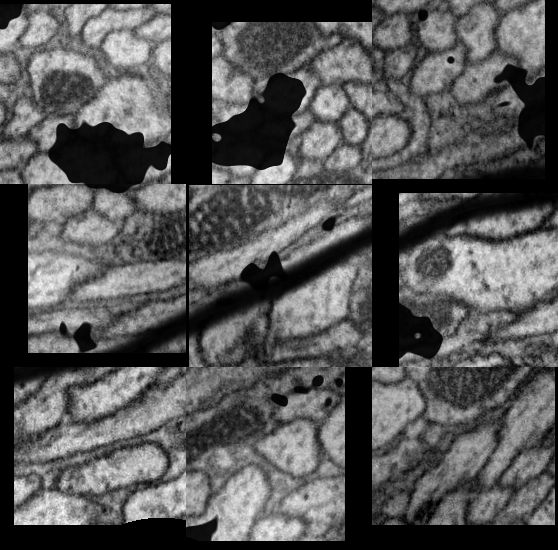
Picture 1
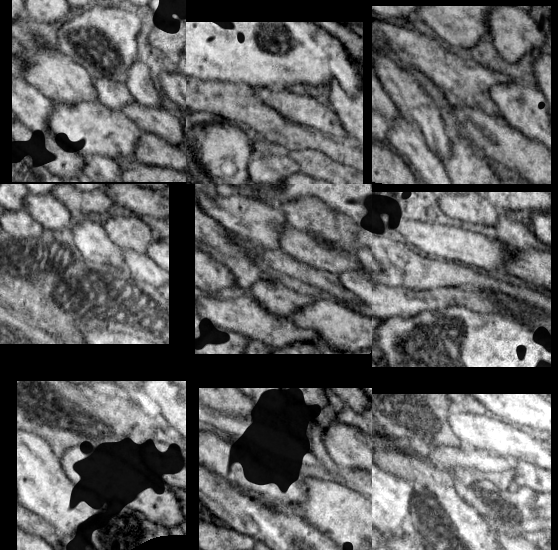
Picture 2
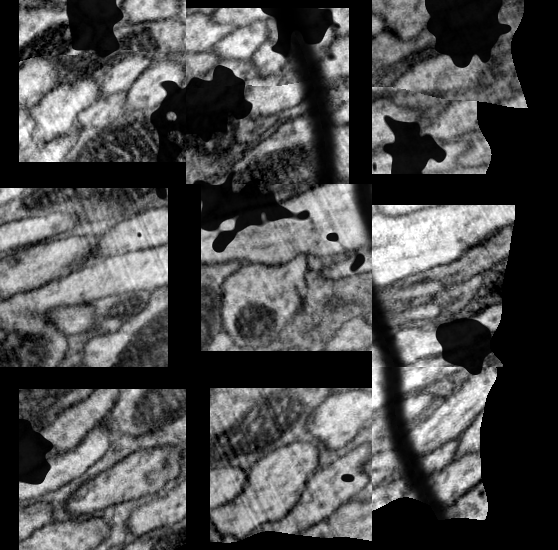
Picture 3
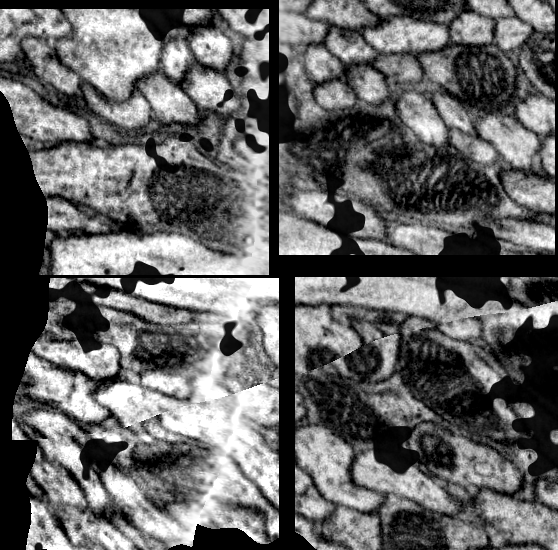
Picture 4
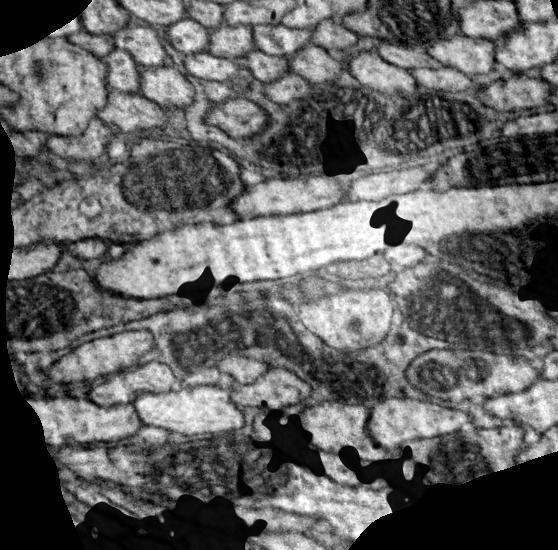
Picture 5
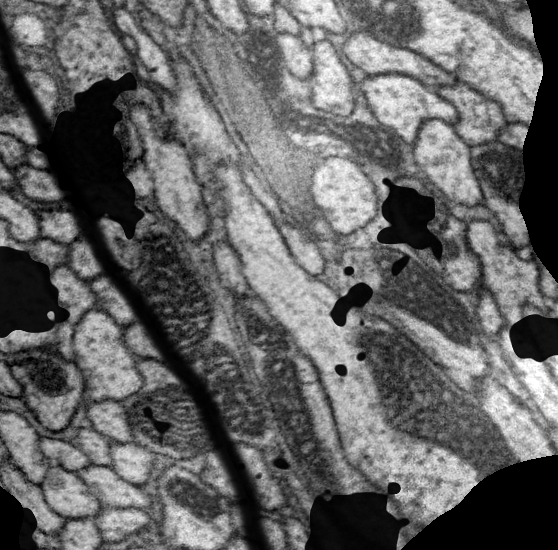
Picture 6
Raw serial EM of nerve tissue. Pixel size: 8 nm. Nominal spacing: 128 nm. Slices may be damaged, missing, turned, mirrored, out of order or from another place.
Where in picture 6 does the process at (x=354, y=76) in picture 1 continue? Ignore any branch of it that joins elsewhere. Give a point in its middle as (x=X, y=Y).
(x=78, y=300)

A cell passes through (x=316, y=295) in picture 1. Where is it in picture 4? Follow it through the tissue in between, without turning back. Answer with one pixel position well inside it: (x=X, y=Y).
(x=325, y=354)

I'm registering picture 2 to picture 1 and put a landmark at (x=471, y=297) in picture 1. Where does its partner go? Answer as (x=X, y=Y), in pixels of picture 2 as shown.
(x=234, y=66)

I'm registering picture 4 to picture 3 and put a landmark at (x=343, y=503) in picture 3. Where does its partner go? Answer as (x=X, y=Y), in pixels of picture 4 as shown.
(x=269, y=497)

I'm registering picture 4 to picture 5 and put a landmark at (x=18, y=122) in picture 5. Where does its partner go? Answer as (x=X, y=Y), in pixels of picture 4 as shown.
(x=79, y=75)

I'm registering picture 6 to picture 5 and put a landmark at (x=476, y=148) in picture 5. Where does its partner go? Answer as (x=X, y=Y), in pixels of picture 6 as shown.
(x=267, y=397)

